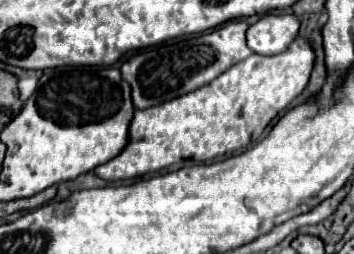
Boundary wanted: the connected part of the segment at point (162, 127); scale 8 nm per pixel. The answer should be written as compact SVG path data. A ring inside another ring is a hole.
M300 37L286 53L274 55L274 57L260 57L250 55L248 59L240 61L240 65L234 65L232 69L224 71L220 77L216 77L210 85L204 85L192 93L186 93L178 99L172 99L164 105L156 105L144 111L134 111L134 117L130 121L128 129L128 145L122 149L120 155L116 155L112 161L98 165L92 173L104 181L122 181L122 179L134 179L148 173L156 173L160 169L166 169L174 163L194 159L194 161L210 161L218 155L226 155L238 149L244 149L260 139L270 119L274 119L284 107L288 107L308 85L310 71L312 71L314 51L310 45Z

